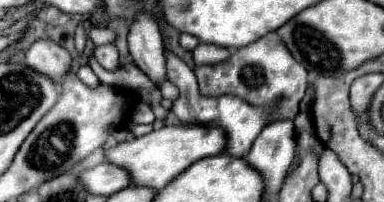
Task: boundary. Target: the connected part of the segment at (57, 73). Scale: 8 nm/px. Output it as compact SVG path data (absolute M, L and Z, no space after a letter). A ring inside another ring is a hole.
M37 40L27 50L25 64L31 66L31 70L47 74L53 82L61 82L67 72L71 72L71 54L51 40Z

